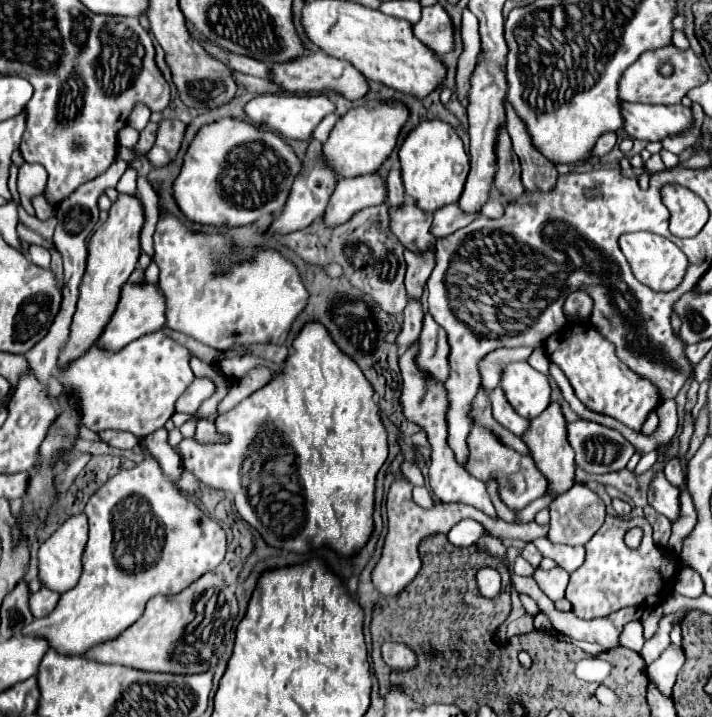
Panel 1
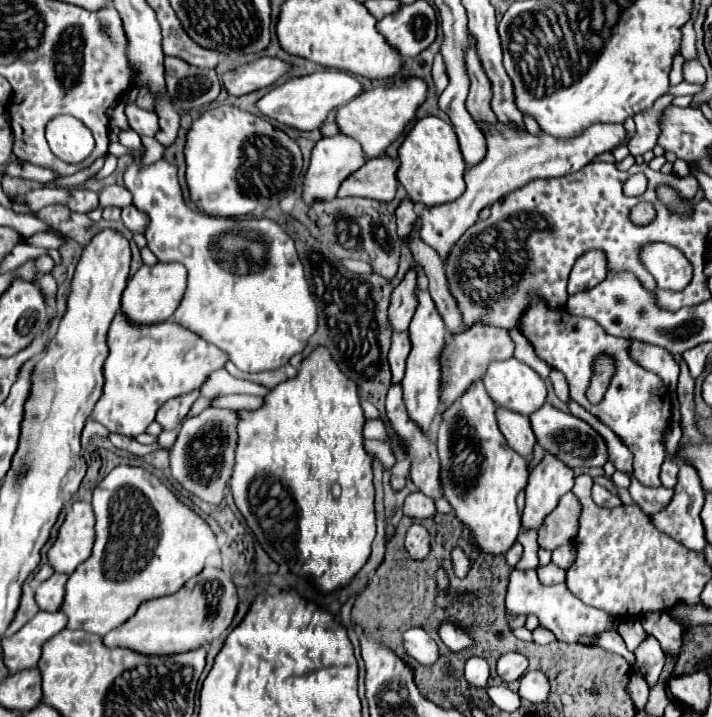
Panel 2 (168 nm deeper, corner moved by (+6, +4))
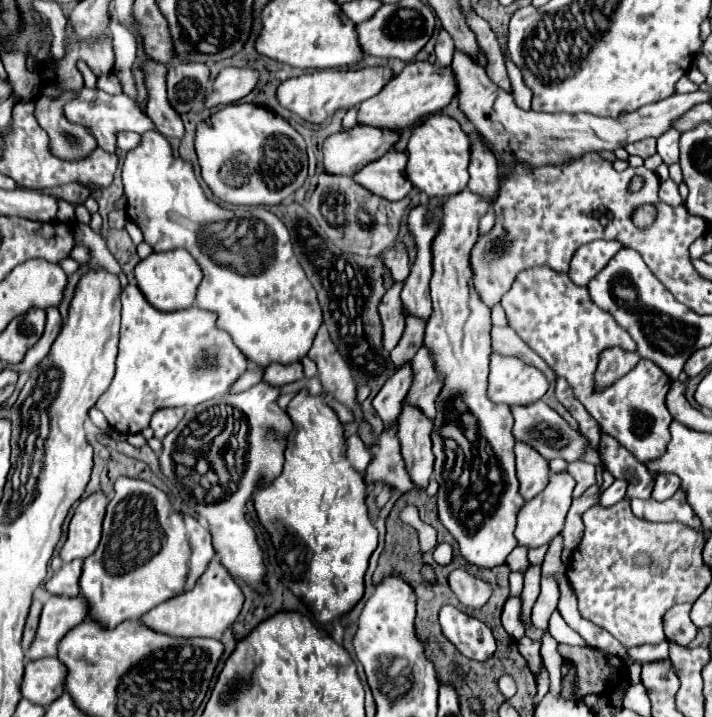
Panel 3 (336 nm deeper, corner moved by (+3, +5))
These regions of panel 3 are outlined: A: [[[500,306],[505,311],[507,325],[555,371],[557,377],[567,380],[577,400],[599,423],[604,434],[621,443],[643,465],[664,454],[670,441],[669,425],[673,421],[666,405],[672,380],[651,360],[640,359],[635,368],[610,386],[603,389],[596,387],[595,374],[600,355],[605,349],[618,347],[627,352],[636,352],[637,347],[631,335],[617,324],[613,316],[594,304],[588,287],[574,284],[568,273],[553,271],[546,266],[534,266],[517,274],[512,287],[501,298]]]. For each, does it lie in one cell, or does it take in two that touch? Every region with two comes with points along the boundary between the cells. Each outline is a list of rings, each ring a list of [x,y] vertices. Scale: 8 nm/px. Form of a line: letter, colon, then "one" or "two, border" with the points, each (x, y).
A: one

